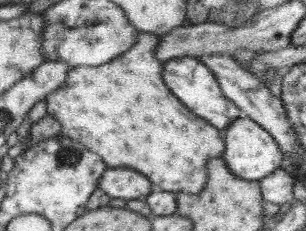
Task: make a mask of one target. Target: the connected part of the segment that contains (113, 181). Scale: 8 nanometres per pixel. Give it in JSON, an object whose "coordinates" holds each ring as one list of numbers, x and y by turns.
{"coordinates":[[107,168,99,179,99,188,111,199,144,200,155,189,151,182,135,170,111,170]]}

